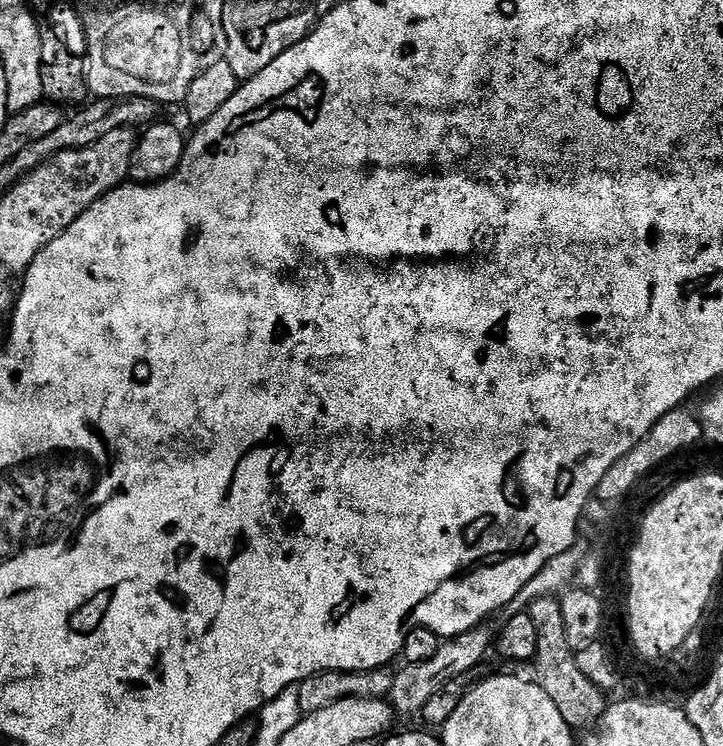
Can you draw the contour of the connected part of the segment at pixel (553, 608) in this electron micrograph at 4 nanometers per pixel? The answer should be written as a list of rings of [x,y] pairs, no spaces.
[[[556,596],[538,598],[538,602],[528,607],[527,613],[538,634],[538,650],[534,661],[535,683],[546,690],[546,695],[553,700],[554,706],[558,706],[562,718],[566,718],[572,729],[591,729],[600,723],[606,707],[606,696],[598,686],[594,686],[594,682],[590,682],[590,678],[586,678],[586,674],[582,674],[582,670],[578,670],[574,649],[566,642],[566,621],[562,618],[559,599]]]

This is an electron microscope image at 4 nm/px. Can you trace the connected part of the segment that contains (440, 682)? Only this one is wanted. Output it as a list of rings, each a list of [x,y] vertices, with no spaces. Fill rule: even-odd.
[[[487,627],[471,628],[466,634],[458,634],[445,639],[440,645],[438,654],[434,658],[429,658],[426,662],[417,664],[404,664],[401,672],[394,675],[394,686],[390,703],[397,713],[404,716],[412,716],[423,713],[426,702],[430,702],[430,697],[438,694],[452,680],[464,678],[467,672],[472,672],[484,660],[484,655],[490,652],[490,632],[488,636]]]

